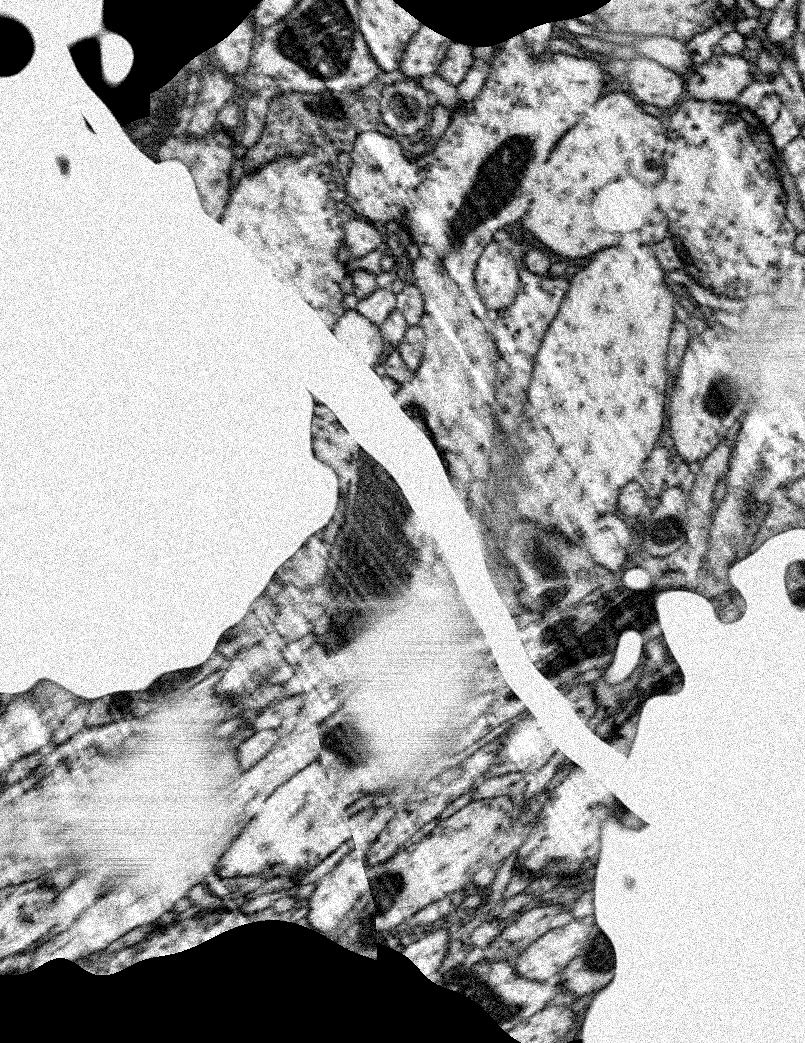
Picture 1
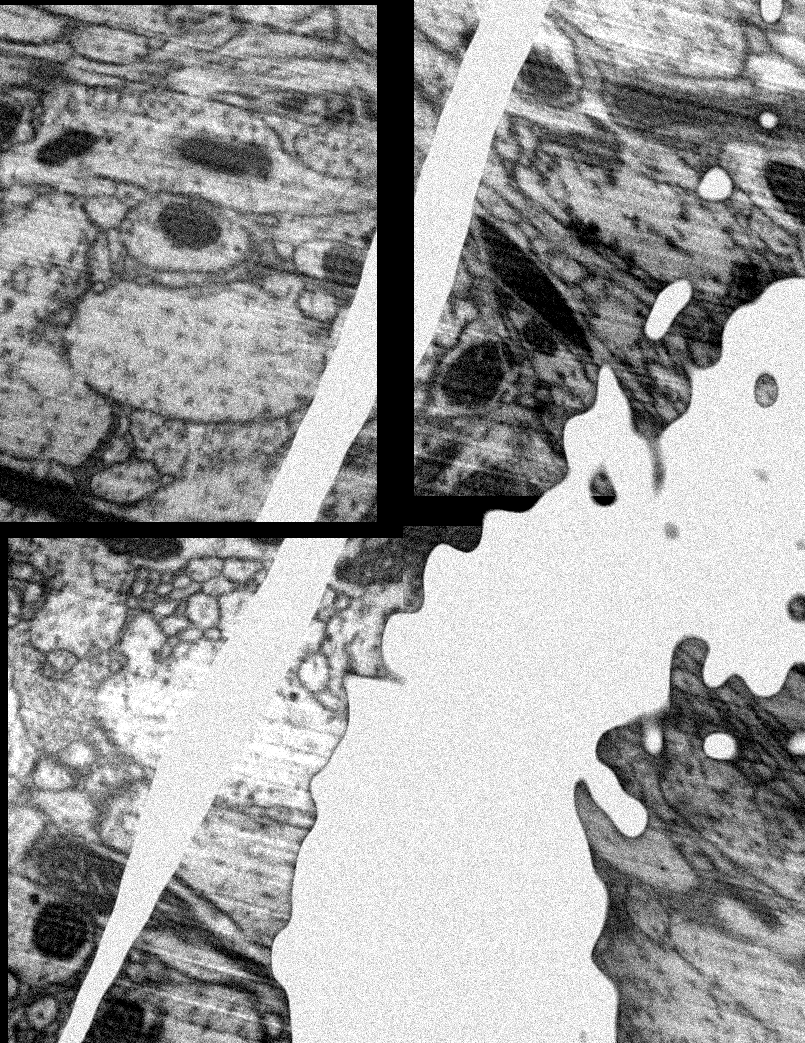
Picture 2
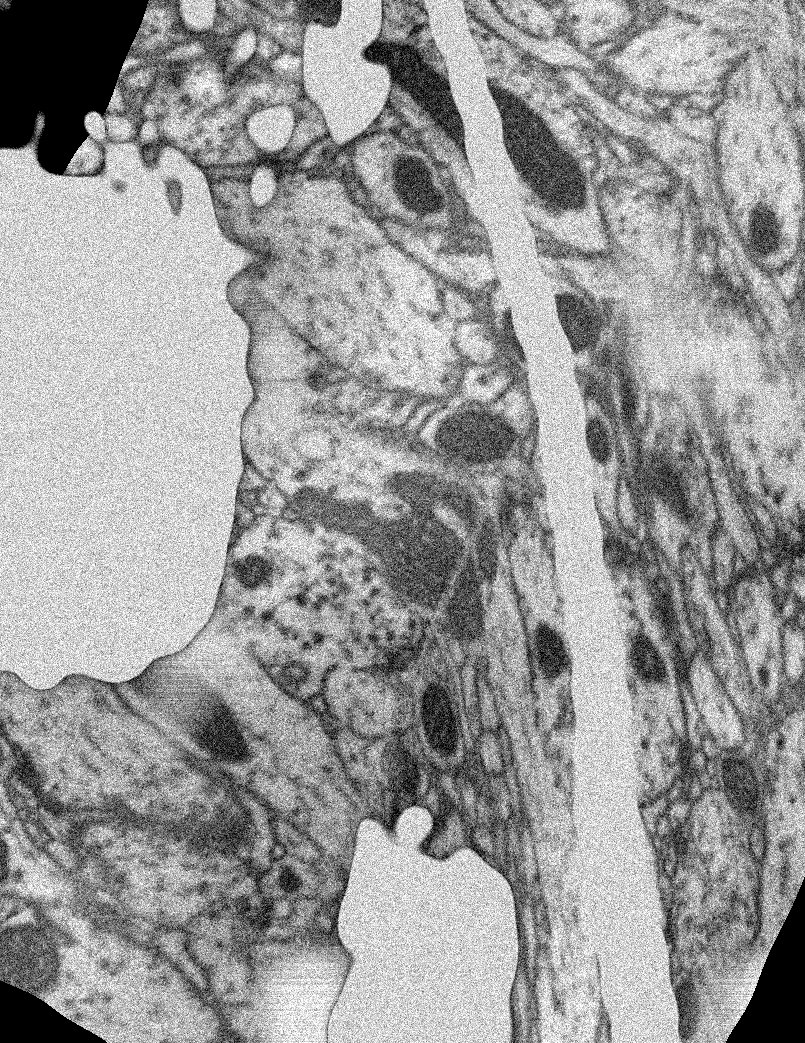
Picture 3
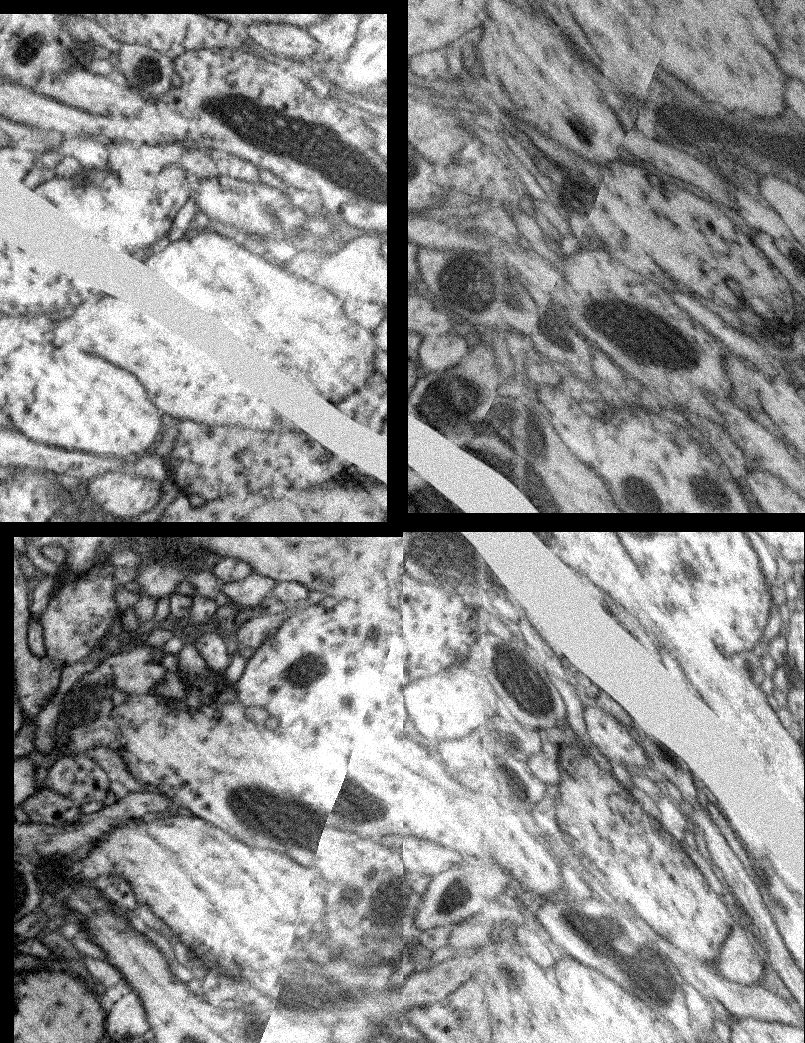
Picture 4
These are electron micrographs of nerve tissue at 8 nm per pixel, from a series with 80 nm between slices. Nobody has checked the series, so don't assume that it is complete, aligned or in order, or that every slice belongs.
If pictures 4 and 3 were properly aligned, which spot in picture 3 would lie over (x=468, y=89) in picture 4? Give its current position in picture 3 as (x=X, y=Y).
(x=672, y=150)

